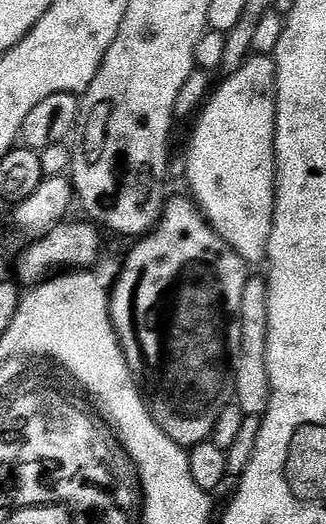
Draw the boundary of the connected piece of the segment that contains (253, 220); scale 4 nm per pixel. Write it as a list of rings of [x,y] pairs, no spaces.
[[[252,56],[238,72],[223,80],[217,90],[215,87],[211,91],[195,119],[196,127],[188,142],[188,159],[184,162],[187,193],[227,249],[249,264],[263,263],[268,256],[276,203],[276,64],[271,57]]]

